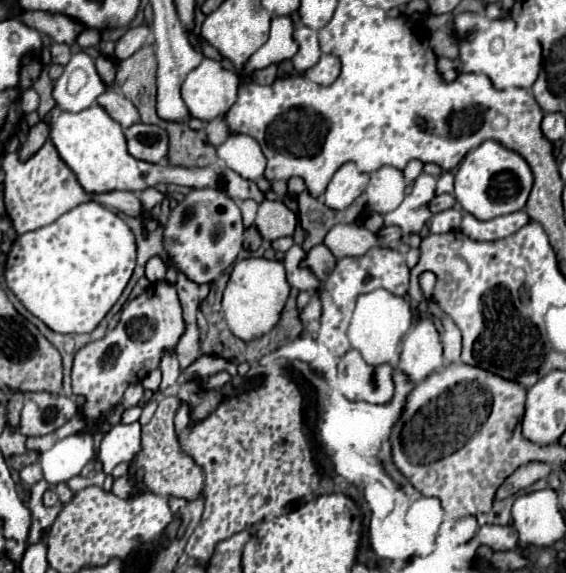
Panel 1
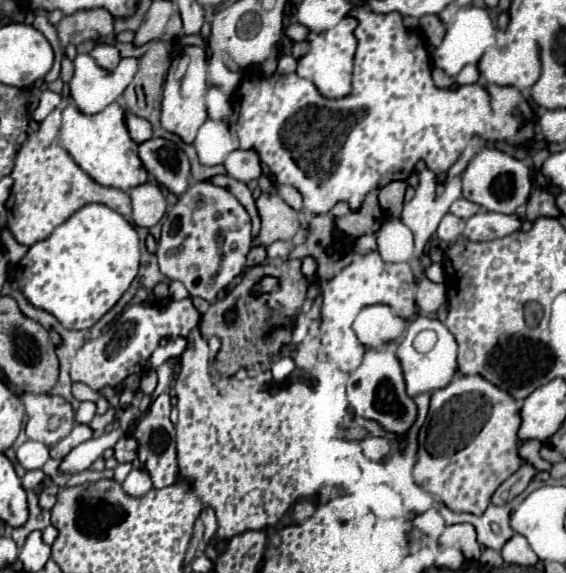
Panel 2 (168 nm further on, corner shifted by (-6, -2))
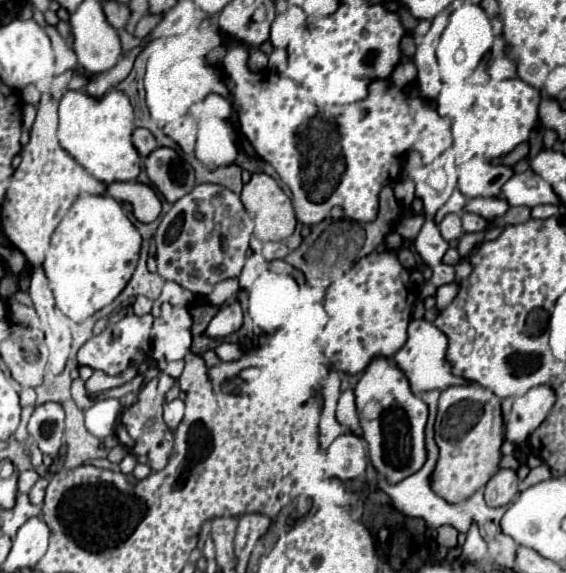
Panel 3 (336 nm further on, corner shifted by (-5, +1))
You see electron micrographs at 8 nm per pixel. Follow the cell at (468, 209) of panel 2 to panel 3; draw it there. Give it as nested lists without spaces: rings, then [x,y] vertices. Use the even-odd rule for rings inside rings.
[[[471,198],[471,200],[467,200],[463,212],[473,212],[487,220],[495,220],[495,218],[503,216],[507,212],[507,208],[509,208],[509,204],[503,198]]]

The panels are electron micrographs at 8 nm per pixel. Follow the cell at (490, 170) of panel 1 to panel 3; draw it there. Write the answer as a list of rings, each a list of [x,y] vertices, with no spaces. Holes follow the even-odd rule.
[[[473,156],[459,168],[459,190],[465,198],[499,198],[503,184],[513,174],[511,166],[491,164],[483,156]]]

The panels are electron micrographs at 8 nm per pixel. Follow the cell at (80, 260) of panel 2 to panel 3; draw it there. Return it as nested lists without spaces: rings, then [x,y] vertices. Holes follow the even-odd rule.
[[[83,194],[55,228],[43,262],[55,306],[71,320],[83,322],[111,304],[133,276],[139,260],[141,234],[111,196]]]

